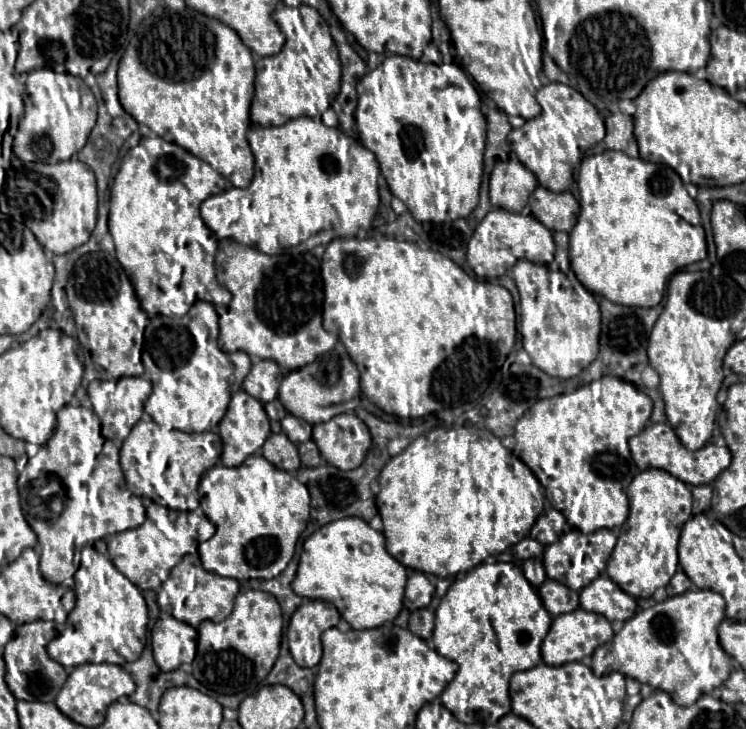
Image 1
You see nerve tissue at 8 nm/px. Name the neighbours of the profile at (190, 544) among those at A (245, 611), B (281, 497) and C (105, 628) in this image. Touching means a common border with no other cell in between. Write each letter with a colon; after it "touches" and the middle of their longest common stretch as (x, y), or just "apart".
A: apart
B: touches (212, 524)
C: touches (122, 572)

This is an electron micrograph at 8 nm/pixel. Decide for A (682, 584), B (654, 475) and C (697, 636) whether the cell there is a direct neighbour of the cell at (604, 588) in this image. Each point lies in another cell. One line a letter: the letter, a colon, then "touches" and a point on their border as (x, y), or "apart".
A: apart
B: touches (619, 586)
C: touches (630, 617)

